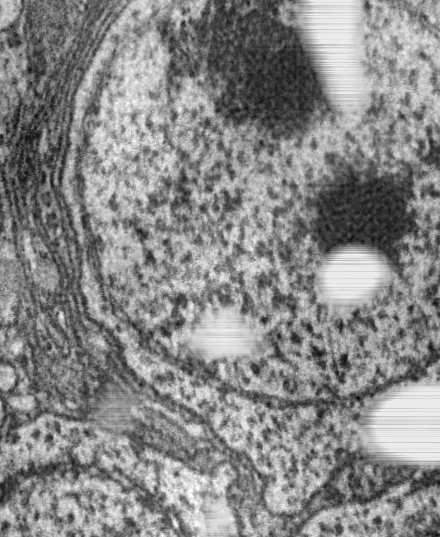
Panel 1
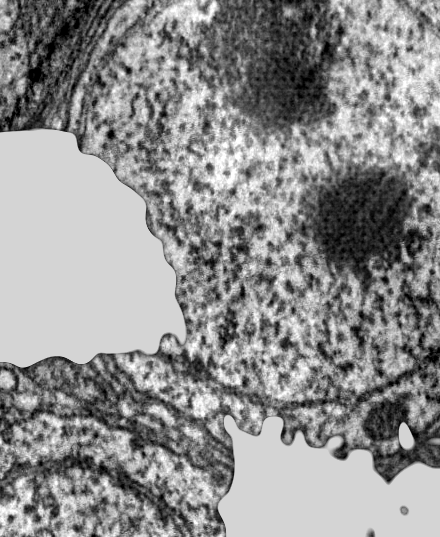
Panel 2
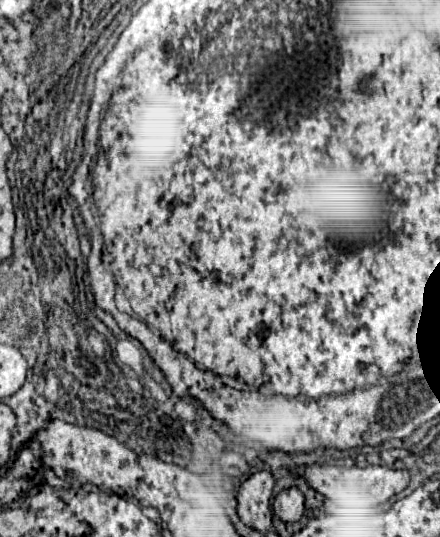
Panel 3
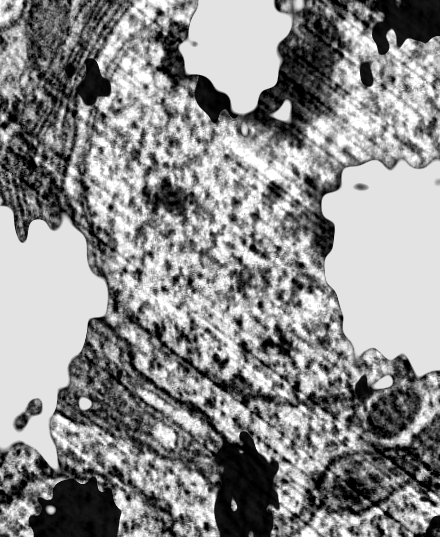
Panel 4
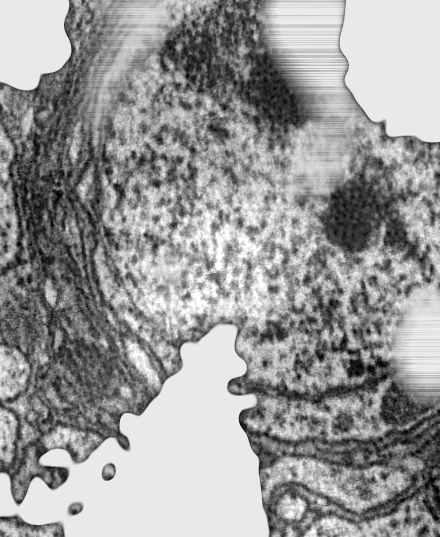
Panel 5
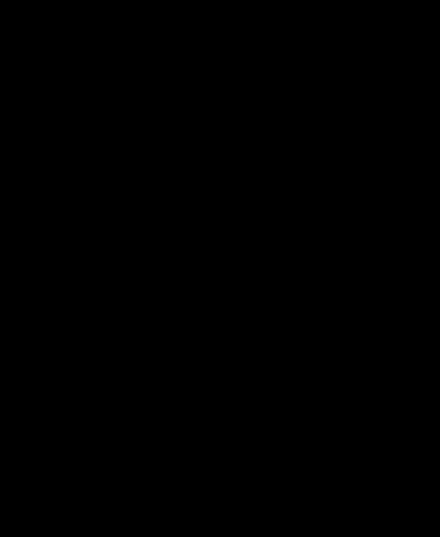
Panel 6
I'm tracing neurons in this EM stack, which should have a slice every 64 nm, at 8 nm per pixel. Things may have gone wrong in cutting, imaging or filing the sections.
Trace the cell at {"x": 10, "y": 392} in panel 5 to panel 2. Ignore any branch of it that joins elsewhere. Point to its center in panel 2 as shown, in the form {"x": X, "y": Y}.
{"x": 6, "y": 381}

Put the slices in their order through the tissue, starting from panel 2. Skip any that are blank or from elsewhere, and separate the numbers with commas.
2, 1, 4, 3, 5

